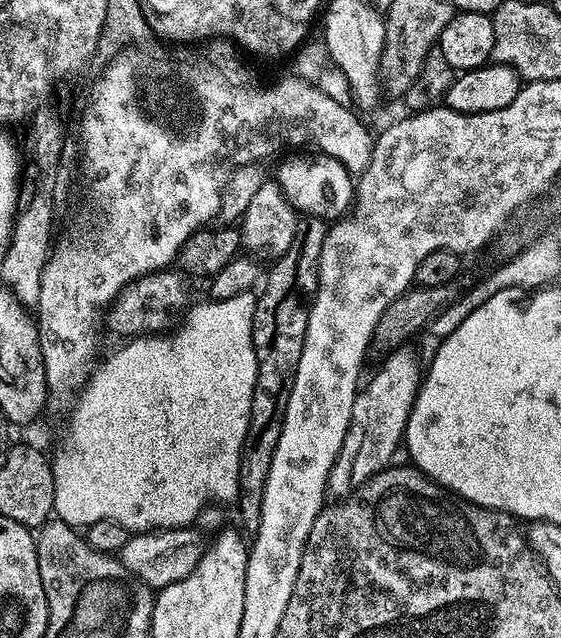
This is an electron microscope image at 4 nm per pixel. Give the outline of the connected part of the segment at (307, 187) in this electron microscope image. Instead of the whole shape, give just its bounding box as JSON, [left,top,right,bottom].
[276,153,356,221]

